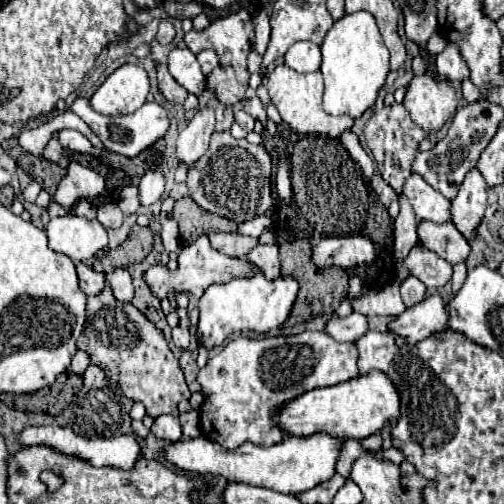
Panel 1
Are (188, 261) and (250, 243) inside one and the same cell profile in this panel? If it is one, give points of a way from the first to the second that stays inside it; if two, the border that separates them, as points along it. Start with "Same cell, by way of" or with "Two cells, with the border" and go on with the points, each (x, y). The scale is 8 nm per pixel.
Two cells, with the border (209, 235), (210, 243), (212, 243), (212, 245), (216, 247), (217, 250), (223, 252), (223, 254), (228, 254), (232, 257), (247, 259)

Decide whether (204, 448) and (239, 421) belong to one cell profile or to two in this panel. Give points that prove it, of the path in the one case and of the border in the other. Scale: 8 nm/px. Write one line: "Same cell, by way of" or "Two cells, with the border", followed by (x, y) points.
Two cells, with the border (202, 435), (218, 442), (229, 450), (234, 450), (245, 442), (252, 442), (264, 447), (272, 446), (277, 444), (277, 442), (281, 442), (287, 436)

